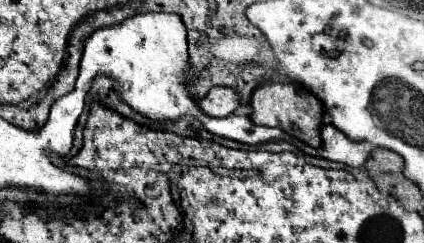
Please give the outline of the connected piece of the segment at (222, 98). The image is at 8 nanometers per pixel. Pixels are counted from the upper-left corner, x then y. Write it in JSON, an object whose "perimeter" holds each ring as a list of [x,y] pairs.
{"perimeter":[[[213,88],[205,98],[199,100],[199,108],[213,118],[225,118],[239,106],[239,96],[229,88]]]}

